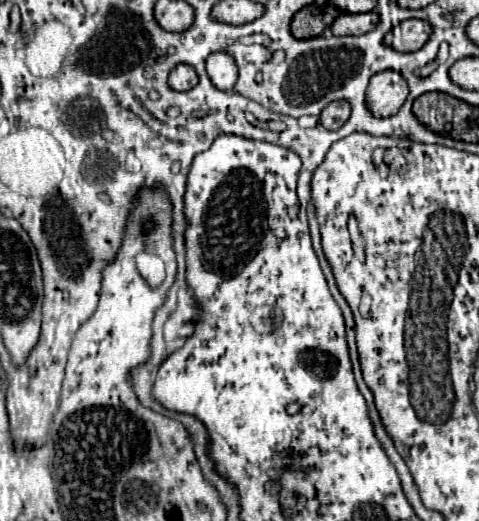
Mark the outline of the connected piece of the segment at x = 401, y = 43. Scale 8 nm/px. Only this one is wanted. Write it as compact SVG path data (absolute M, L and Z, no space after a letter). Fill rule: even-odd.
M404 20L398 26L400 38L394 38L394 48L400 52L416 52L430 38L430 24L424 20Z

